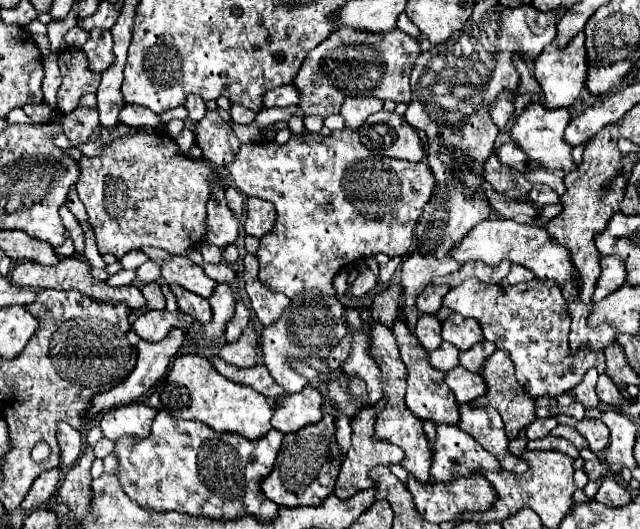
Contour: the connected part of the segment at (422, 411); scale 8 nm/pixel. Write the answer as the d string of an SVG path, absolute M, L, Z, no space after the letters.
M400 316L396 318L392 332L396 336L396 344L400 350L400 356L408 368L408 388L406 388L406 406L416 414L420 420L432 420L436 424L458 424L458 404L454 398L454 392L444 384L444 372L430 366L428 352L420 346L416 336L408 330L406 320Z

